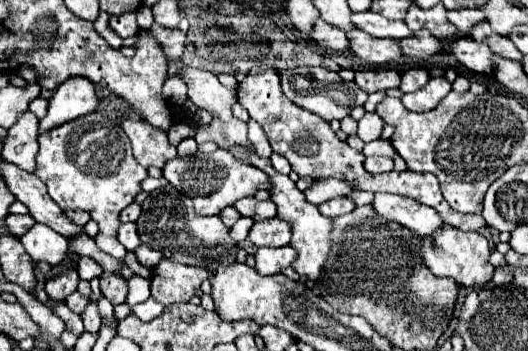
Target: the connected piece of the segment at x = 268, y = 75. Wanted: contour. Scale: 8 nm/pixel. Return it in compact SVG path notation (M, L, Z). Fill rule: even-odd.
M254 65L246 79L238 85L238 103L250 113L250 119L254 119L266 133L272 151L278 155L284 155L292 171L296 171L300 177L312 177L314 181L334 177L340 181L346 181L354 189L358 187L360 191L370 191L370 193L396 193L396 195L406 195L422 205L428 205L436 209L436 213L442 217L442 221L450 227L456 227L460 231L480 231L486 227L486 221L480 215L462 215L454 211L446 199L440 193L438 179L430 173L414 173L414 171L388 171L380 175L370 175L364 167L364 155L348 147L348 143L340 141L336 133L330 129L330 125L324 119L318 119L318 115L312 115L310 111L296 107L290 103L280 89L280 79L278 71L266 65Z

